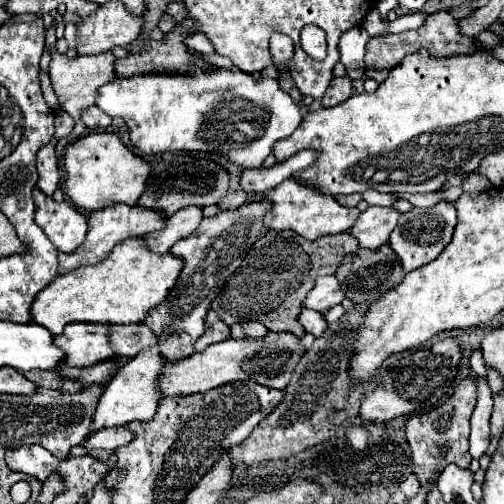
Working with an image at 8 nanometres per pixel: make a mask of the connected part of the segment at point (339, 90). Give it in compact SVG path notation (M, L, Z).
M333 77L321 103L325 107L333 107L333 105L345 101L351 95L351 89L353 89L353 81L349 77Z

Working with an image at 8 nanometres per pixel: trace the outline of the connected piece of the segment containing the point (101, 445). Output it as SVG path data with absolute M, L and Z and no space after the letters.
M109 427L109 429L93 431L87 437L87 441L83 443L83 447L87 451L95 451L95 449L117 449L121 445L127 445L131 439L133 439L133 435L125 427Z

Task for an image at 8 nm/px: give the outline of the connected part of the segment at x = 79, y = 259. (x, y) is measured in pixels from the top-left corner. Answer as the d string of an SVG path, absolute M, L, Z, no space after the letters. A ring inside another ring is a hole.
M117 203L117 205L109 205L105 209L97 209L91 211L89 215L89 229L87 229L87 237L83 241L83 245L71 253L59 255L59 273L69 273L77 267L83 265L95 265L99 261L103 261L117 243L129 239L129 237L143 237L147 233L153 233L157 229L163 229L167 225L167 217L161 209L149 209L149 207L141 207L141 205L125 205L125 203Z

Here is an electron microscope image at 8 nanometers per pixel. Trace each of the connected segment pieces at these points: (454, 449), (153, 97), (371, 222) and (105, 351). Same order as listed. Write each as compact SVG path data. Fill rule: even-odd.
M469 375L455 387L453 395L449 395L449 399L443 405L431 409L429 413L417 413L409 417L405 431L411 447L411 457L415 463L415 475L421 487L429 487L431 479L439 477L447 463L455 463L465 469L469 467L471 455L467 437L469 437L469 419L475 409L475 403L477 403L477 377Z
M237 67L229 69L189 69L187 75L137 75L137 77L127 77L127 79L115 79L109 85L103 85L97 93L97 107L103 109L107 115L111 117L123 117L127 127L129 127L129 137L133 141L133 145L143 151L143 155L155 155L155 153L165 153L165 151L217 151L227 155L233 163L241 165L241 167L261 167L265 157L273 151L273 145L279 139L289 137L289 133L293 133L293 129L297 129L297 125L303 119L305 109L301 105L297 105L293 99L289 99L289 95L285 91L281 91L277 79L269 79L269 77L261 77L261 79L253 79L251 75L239 71Z
M369 207L361 213L351 233L357 237L361 247L377 249L379 245L389 241L389 233L397 227L399 217L401 211L393 207Z
M71 323L65 327L61 335L53 337L53 345L57 345L65 353L65 365L69 367L89 367L105 359L113 359L115 353L107 343L109 327L95 323Z

